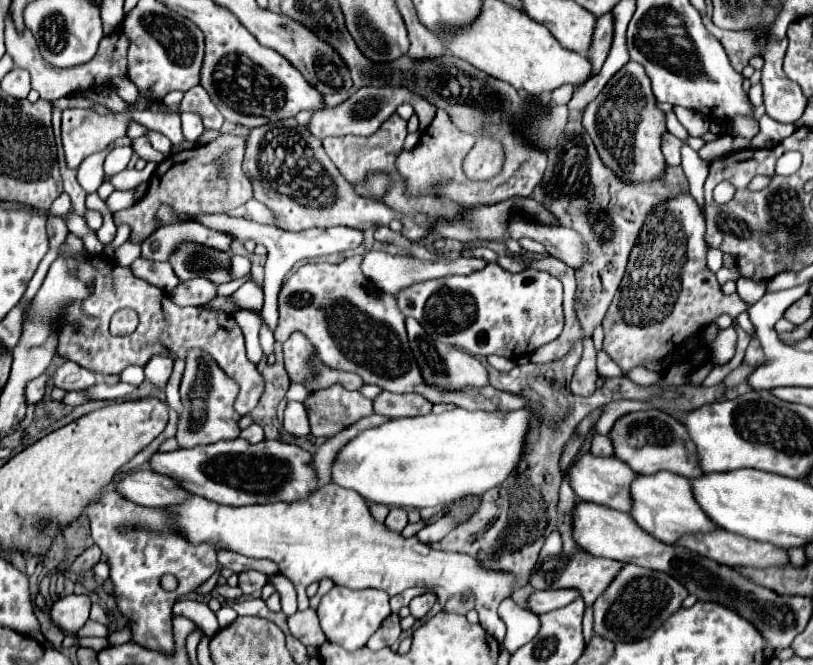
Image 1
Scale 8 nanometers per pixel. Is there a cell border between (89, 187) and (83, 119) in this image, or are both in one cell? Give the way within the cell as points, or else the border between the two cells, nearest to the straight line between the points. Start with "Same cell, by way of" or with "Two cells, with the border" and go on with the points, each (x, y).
Two cells, with the border (76, 169), (79, 169), (81, 162), (85, 158), (88, 158), (91, 154), (108, 149), (116, 139), (126, 135)

